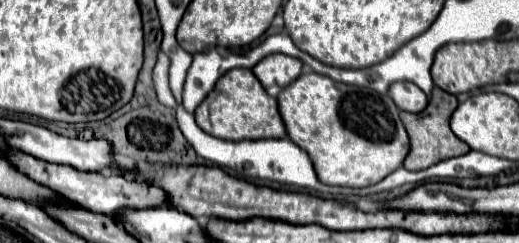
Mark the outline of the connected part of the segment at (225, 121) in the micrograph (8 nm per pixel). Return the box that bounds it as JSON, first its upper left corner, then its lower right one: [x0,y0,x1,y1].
[195,69,287,141]

